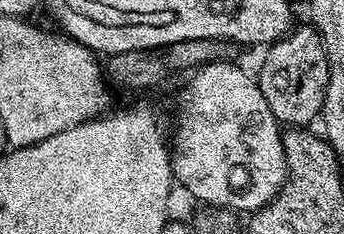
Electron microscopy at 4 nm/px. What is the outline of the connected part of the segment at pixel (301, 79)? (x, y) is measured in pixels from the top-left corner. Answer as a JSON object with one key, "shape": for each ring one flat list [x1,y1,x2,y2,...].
{"shape":[[297,28,265,49,266,57,256,71,256,79,279,125,306,128,322,115,324,94,328,90,328,54,317,28]]}

